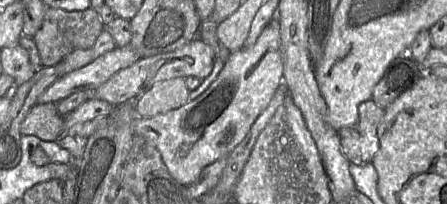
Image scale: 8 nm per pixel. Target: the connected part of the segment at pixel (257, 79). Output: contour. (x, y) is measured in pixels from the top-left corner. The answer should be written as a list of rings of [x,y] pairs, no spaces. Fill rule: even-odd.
[[[274,17],[250,48],[231,52],[213,83],[197,98],[185,105],[152,117],[136,117],[132,122],[134,136],[140,136],[154,145],[174,179],[185,186],[193,184],[205,167],[226,158],[245,138],[257,117],[268,106],[283,83],[283,60],[280,51],[280,24]]]

